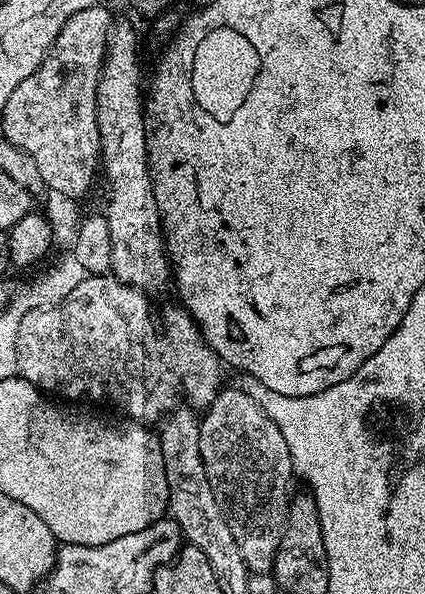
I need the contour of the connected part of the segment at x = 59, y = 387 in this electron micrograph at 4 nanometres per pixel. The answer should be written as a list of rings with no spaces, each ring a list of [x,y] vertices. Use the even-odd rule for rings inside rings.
[[[110,273],[88,275],[85,281],[81,281],[81,285],[77,285],[77,289],[73,289],[73,293],[69,293],[69,297],[65,297],[59,303],[54,303],[52,307],[41,307],[38,311],[30,311],[25,317],[21,317],[21,325],[17,329],[17,369],[19,370],[19,375],[48,396],[58,397],[63,401],[83,401],[79,399],[83,399],[88,395],[89,398],[96,399],[99,403],[112,403],[119,410],[116,412],[122,413],[126,418],[136,420],[144,425],[158,424],[164,416],[174,411],[180,402],[179,394],[182,391],[184,397],[188,399],[184,400],[192,408],[206,409],[213,401],[213,397],[217,397],[217,393],[221,390],[219,378],[222,377],[224,368],[221,366],[219,356],[207,344],[205,337],[199,332],[199,327],[194,319],[191,318],[191,314],[184,311],[182,306],[174,305],[175,307],[169,308],[163,315],[163,324],[158,327],[155,324],[155,315],[151,312],[151,303],[147,299],[150,299],[148,292],[138,291],[136,287],[125,285]]]

